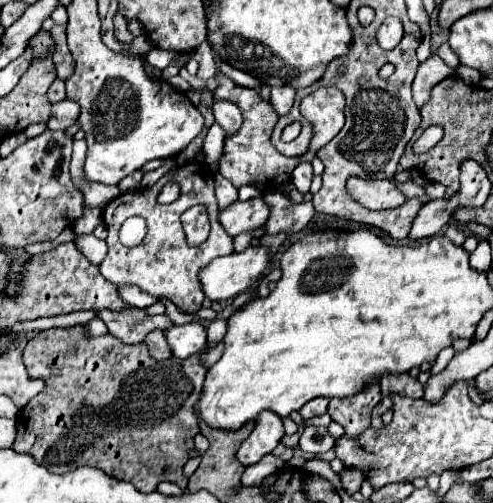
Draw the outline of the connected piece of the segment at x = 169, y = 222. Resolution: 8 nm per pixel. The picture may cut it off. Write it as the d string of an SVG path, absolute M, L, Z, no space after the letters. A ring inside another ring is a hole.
M189 162L187 166L187 176L179 172L171 172L165 174L153 188L141 188L134 191L127 191L119 194L113 199L103 210L103 222L107 226L108 236L107 244L109 244L109 254L107 258L99 264L101 274L113 282L117 288L123 286L139 286L143 292L151 294L151 296L167 296L173 300L173 304L177 308L181 308L183 312L197 312L201 308L203 302L203 290L201 290L201 282L199 282L199 272L213 262L219 256L227 256L233 254L233 238L223 230L221 222L217 220L219 208L217 208L217 198L213 196L213 172L209 166L199 164L199 162ZM169 182L177 182L181 188L181 196L171 202L171 204L159 204L157 196L161 192L161 188ZM197 204L205 204L207 212L209 212L209 220L211 220L211 232L209 238L193 248L185 242L185 234L181 228L181 220L179 216ZM139 214L145 216L147 220L147 236L145 240L135 246L135 248L123 248L119 244L117 232L119 226L123 224L125 218Z

